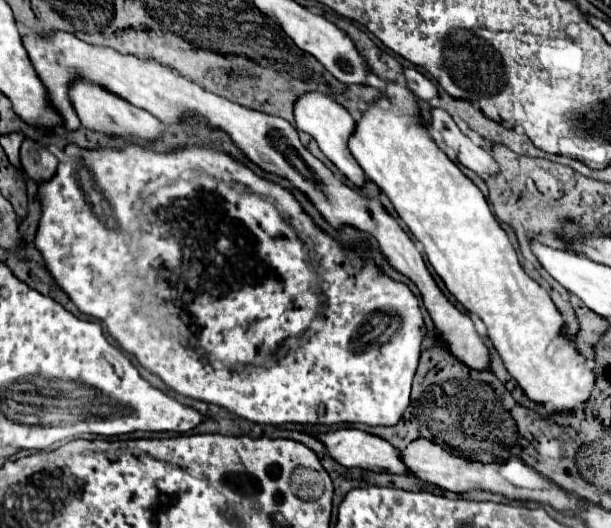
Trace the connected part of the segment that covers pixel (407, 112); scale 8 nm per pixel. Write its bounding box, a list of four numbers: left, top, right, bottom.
[349,81,593,411]

